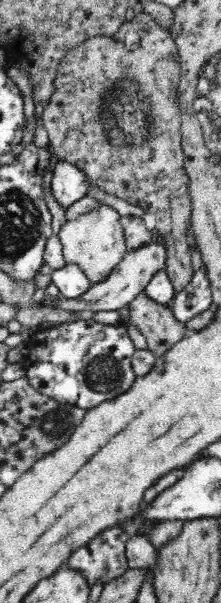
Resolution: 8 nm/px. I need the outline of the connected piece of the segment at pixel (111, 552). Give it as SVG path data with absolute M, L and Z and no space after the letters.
M118 526L106 529L88 544L73 550L65 564L79 570L90 586L96 584L96 580L110 582L128 569L125 544L129 535Z

